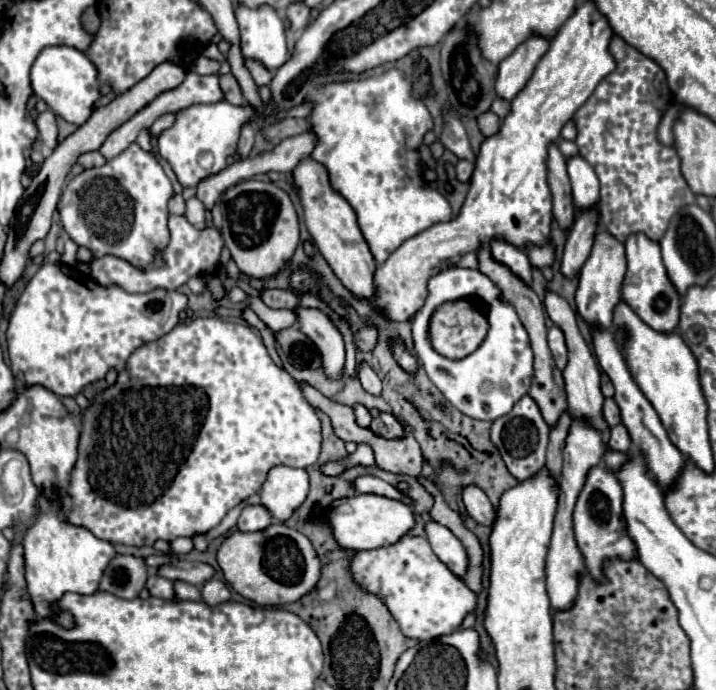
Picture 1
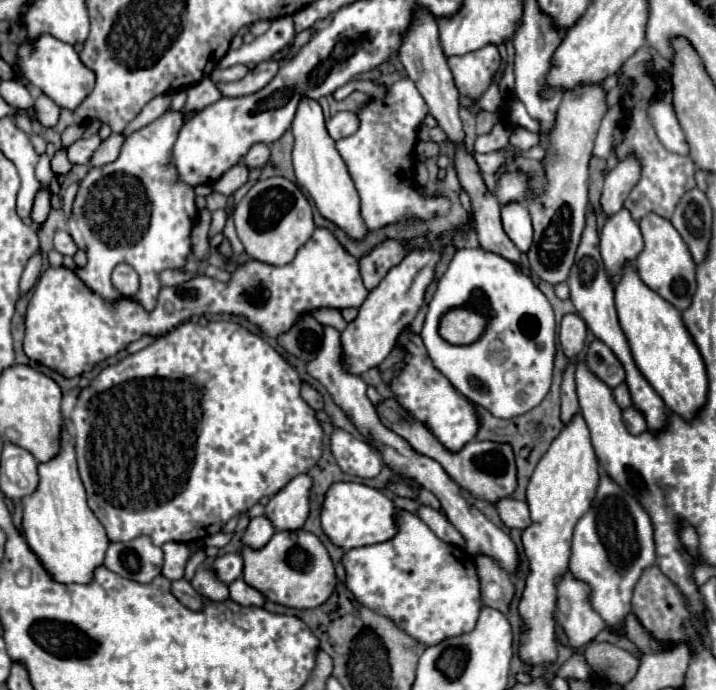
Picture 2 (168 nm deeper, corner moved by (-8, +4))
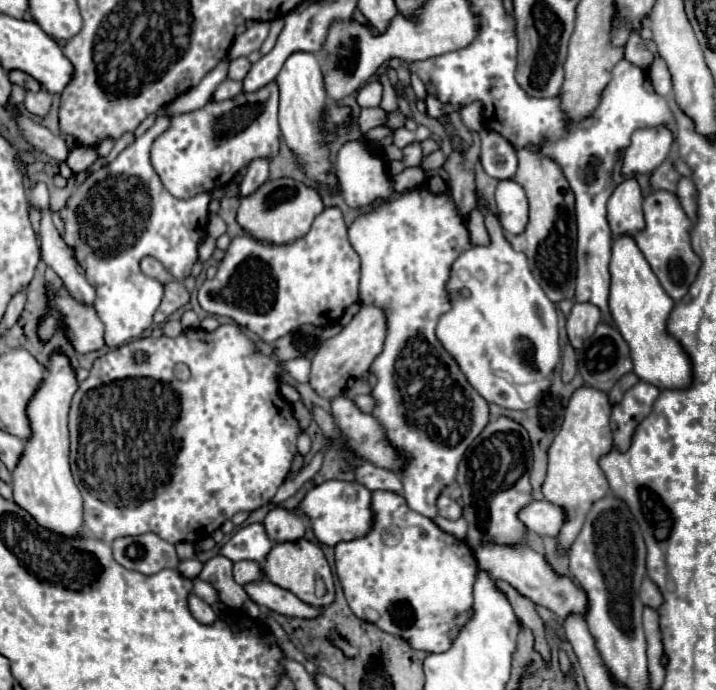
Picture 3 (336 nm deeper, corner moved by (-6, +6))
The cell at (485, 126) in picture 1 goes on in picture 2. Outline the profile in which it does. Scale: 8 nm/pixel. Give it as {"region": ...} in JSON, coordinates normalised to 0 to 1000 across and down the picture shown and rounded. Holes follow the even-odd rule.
{"region":[[[721,184],[712,196],[712,204],[723,213],[723,216],[740,216],[743,210],[749,210],[754,201],[751,193],[743,193],[737,187],[729,187],[729,184]]]}

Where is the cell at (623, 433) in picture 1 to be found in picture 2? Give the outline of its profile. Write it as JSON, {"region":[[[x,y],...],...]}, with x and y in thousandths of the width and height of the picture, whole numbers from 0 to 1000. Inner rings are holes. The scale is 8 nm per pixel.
{"region":[[[877,590],[869,601],[872,613],[874,613],[874,622],[883,628],[883,630],[894,630],[902,625],[902,613],[899,613],[899,604],[894,596],[888,596],[885,590]]]}

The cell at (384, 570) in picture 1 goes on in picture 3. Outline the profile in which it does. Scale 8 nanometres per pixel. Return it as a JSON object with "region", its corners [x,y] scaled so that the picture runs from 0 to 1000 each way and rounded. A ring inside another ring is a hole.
{"region":[[[522,712],[517,735],[522,743],[517,772],[492,784],[478,784],[466,793],[469,833],[489,883],[500,897],[517,900],[534,914],[567,926],[567,932],[584,943],[617,946],[628,941],[637,912],[645,906],[645,894],[654,894],[659,883],[659,848],[668,833],[662,801],[651,784],[631,778],[603,752],[575,741],[556,714]]]}

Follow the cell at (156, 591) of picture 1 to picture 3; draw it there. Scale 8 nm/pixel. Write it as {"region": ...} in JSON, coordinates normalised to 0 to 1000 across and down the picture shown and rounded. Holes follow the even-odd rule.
{"region":[[[265,859],[263,874],[265,874],[268,891],[271,891],[282,906],[293,906],[293,903],[299,903],[299,900],[304,897],[302,888],[299,888],[299,883],[296,883],[291,874],[285,874],[279,865],[274,865],[271,859]]]}

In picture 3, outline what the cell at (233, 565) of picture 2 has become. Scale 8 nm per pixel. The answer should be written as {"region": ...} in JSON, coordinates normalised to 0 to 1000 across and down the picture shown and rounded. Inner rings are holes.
{"region":[[[332,813],[332,816],[327,816],[327,839],[335,848],[363,842],[366,836],[369,833],[366,833],[366,819],[363,816],[355,816],[355,813]]]}

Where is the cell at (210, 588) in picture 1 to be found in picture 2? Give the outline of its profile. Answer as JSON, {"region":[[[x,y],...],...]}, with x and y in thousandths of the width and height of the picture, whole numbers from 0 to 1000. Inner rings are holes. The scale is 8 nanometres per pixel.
{"region":[[[338,839],[324,842],[318,854],[321,854],[321,868],[332,877],[366,877],[369,874],[369,865],[358,854],[346,851]]]}

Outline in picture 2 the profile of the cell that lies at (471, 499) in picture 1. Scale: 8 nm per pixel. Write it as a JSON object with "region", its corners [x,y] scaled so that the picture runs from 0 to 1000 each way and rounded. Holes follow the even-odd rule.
{"region":[[[704,720],[704,723],[693,726],[690,735],[693,735],[693,741],[707,764],[732,767],[740,761],[740,741],[737,741],[737,732],[732,726]]]}

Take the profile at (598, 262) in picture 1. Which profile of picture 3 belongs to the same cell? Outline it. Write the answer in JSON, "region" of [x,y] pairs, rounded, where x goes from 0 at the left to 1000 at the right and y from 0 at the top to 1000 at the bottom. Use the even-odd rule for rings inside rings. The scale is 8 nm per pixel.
{"region":[[[874,257],[858,274],[858,280],[849,288],[849,320],[858,343],[869,338],[885,341],[899,329],[897,291],[897,271],[888,257]]]}

